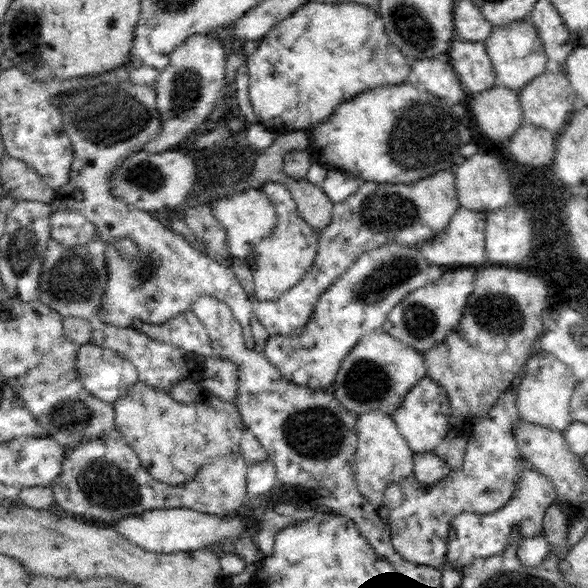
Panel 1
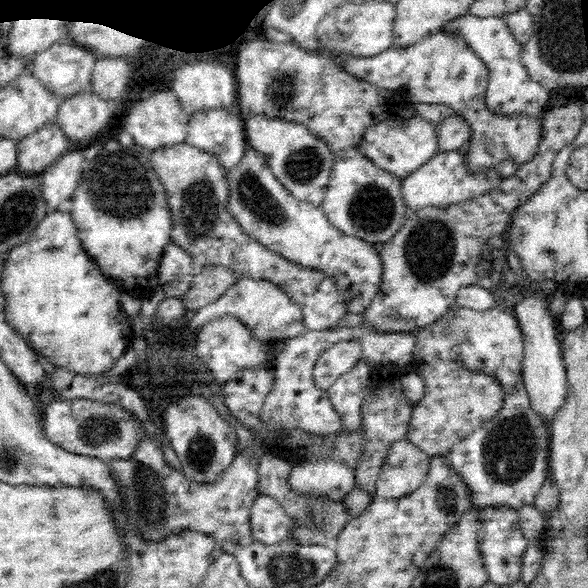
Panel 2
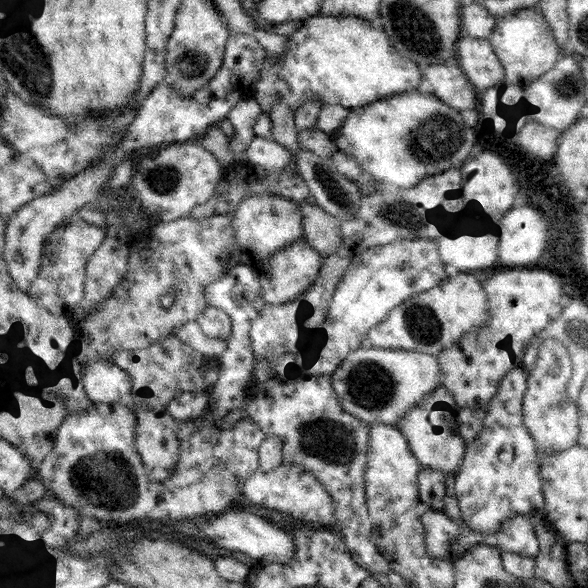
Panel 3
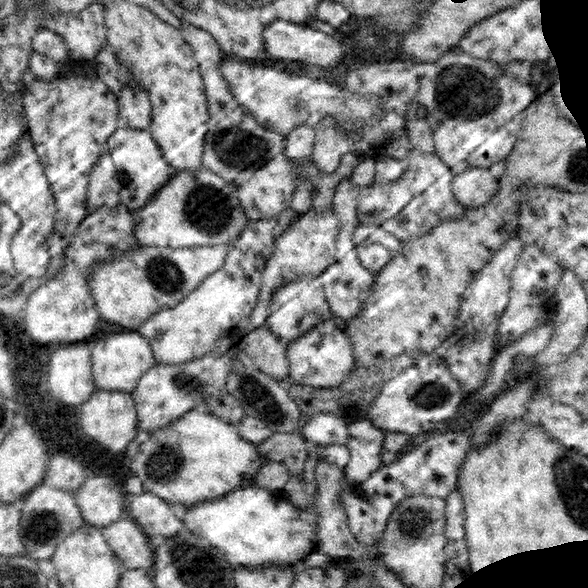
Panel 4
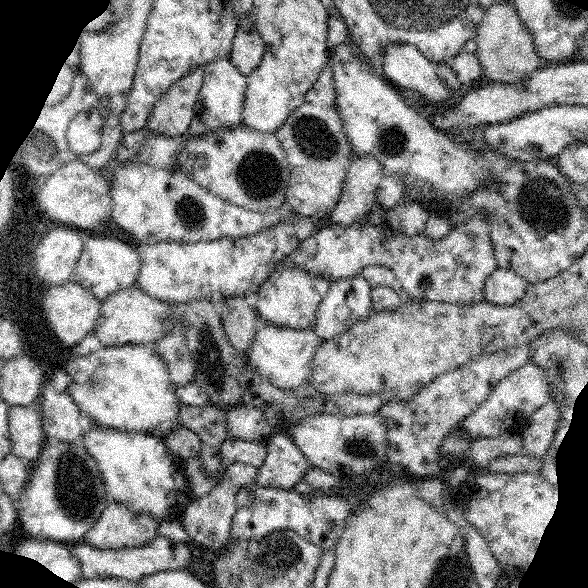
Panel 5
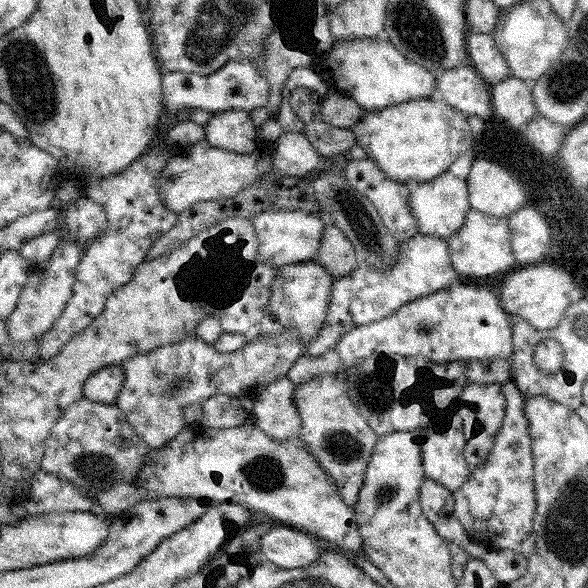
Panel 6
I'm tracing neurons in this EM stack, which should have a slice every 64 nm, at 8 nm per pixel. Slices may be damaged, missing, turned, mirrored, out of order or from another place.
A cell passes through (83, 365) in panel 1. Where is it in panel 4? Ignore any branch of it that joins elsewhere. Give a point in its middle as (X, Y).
(470, 189)

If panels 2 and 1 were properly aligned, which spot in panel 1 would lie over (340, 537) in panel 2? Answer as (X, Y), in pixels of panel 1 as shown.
(47, 304)

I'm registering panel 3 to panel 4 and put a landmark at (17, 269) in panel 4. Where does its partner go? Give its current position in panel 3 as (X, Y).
(567, 345)

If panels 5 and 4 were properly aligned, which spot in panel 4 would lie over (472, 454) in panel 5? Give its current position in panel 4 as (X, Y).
(527, 347)

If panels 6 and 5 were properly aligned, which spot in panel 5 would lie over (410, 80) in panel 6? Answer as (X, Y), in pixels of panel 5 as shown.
(102, 444)

